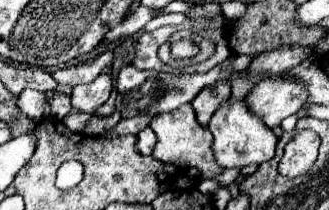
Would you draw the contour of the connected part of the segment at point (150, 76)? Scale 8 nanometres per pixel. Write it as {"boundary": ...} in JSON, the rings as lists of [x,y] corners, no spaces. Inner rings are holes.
{"boundary":[[[227,58],[225,62],[217,64],[211,72],[207,74],[167,74],[167,72],[157,72],[157,70],[139,70],[133,66],[125,66],[119,70],[117,74],[117,102],[115,108],[121,112],[123,118],[131,118],[137,116],[143,108],[143,112],[149,114],[165,114],[171,112],[175,108],[179,108],[185,102],[191,102],[205,86],[215,84],[217,80],[233,74],[233,66],[231,66],[231,58]]]}

